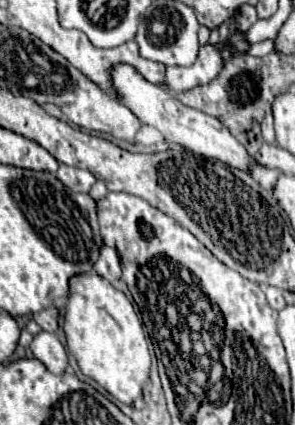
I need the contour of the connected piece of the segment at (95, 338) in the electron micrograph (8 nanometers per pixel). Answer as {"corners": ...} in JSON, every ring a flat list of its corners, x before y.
{"corners":[[96,273,72,277,70,289,72,293,64,315,64,333,70,353,78,361,80,371,106,389,110,397,124,405,134,405,144,393,152,365,140,317,128,297]]}

